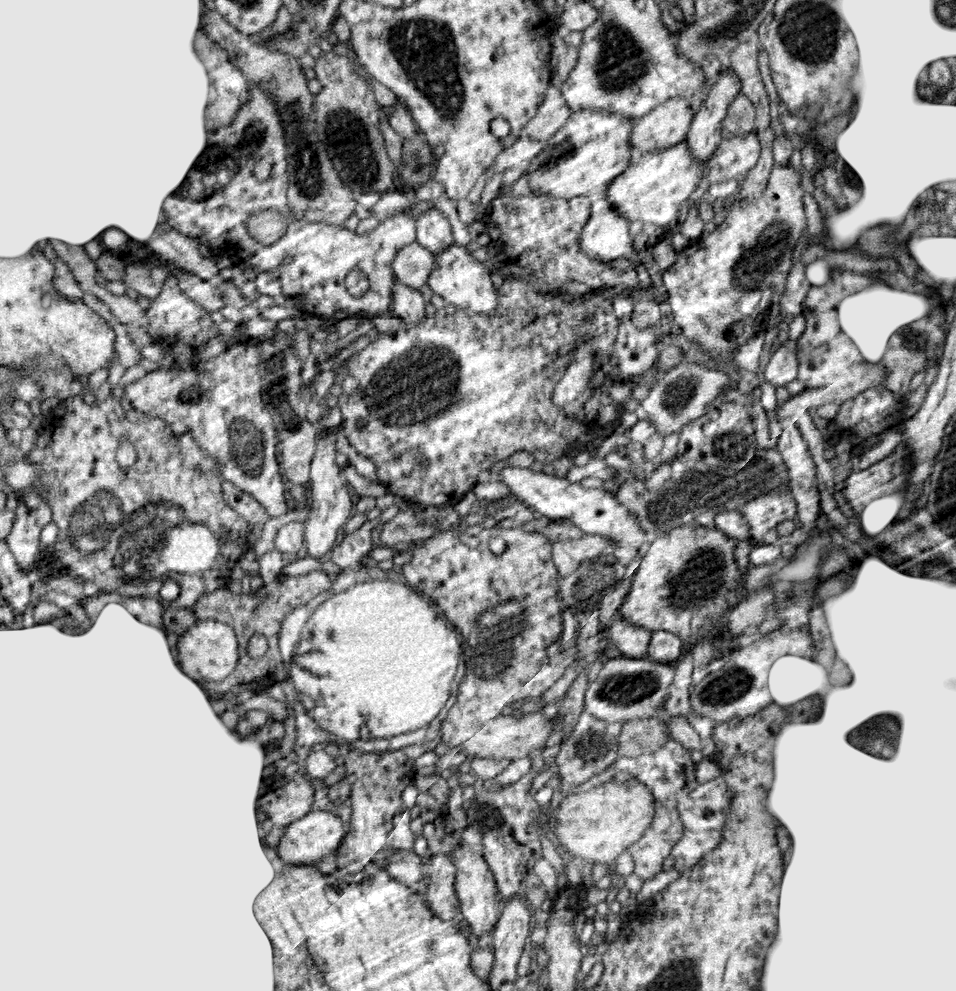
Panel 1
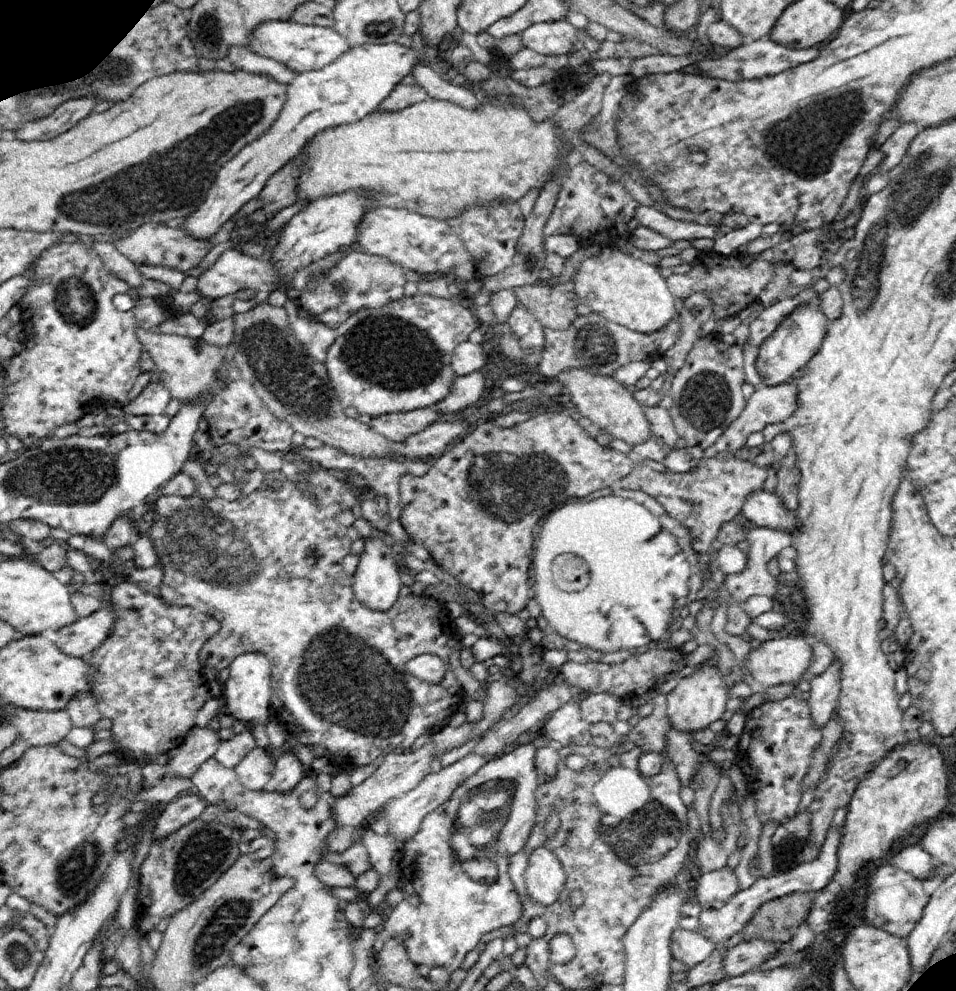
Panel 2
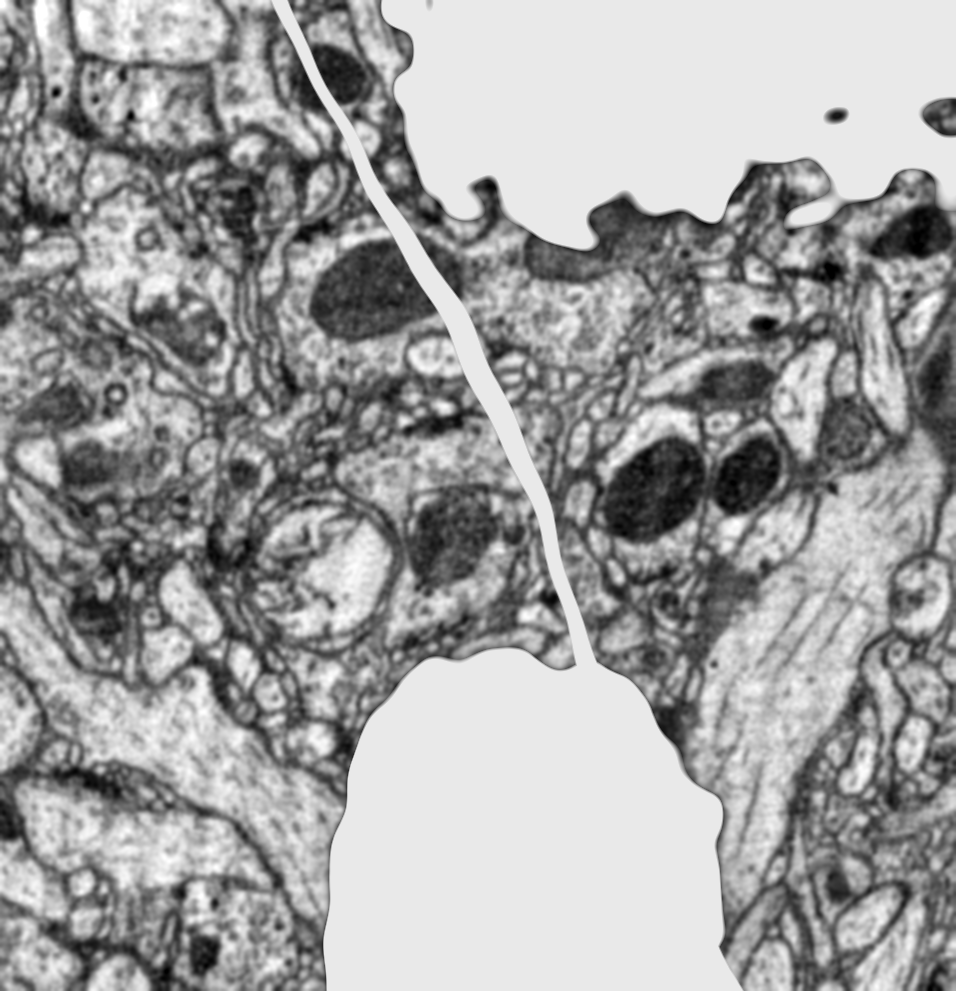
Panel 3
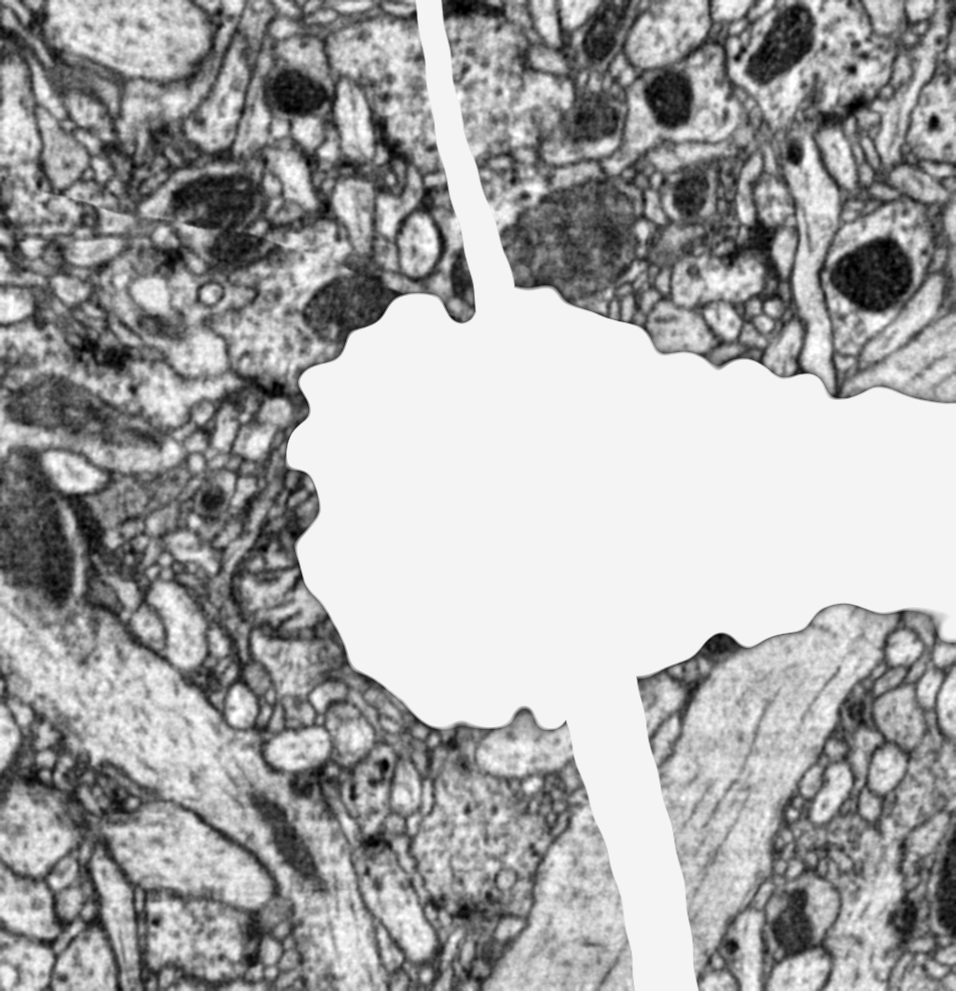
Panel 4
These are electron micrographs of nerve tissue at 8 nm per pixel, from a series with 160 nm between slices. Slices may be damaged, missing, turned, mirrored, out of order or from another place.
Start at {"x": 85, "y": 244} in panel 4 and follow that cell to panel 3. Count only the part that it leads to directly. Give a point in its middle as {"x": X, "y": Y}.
{"x": 58, "y": 254}

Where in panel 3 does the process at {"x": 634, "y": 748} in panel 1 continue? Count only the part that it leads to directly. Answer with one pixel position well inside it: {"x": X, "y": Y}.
{"x": 628, "y": 631}

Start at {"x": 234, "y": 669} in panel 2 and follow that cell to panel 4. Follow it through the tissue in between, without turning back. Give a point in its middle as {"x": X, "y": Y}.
{"x": 420, "y": 245}

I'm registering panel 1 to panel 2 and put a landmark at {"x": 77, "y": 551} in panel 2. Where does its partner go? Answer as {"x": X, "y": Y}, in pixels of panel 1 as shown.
{"x": 688, "y": 230}

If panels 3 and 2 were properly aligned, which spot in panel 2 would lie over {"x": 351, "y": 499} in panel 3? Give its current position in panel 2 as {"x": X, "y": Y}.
{"x": 532, "y": 590}

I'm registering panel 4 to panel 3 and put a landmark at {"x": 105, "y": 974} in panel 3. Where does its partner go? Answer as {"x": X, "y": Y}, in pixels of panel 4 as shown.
{"x": 70, "y": 972}

